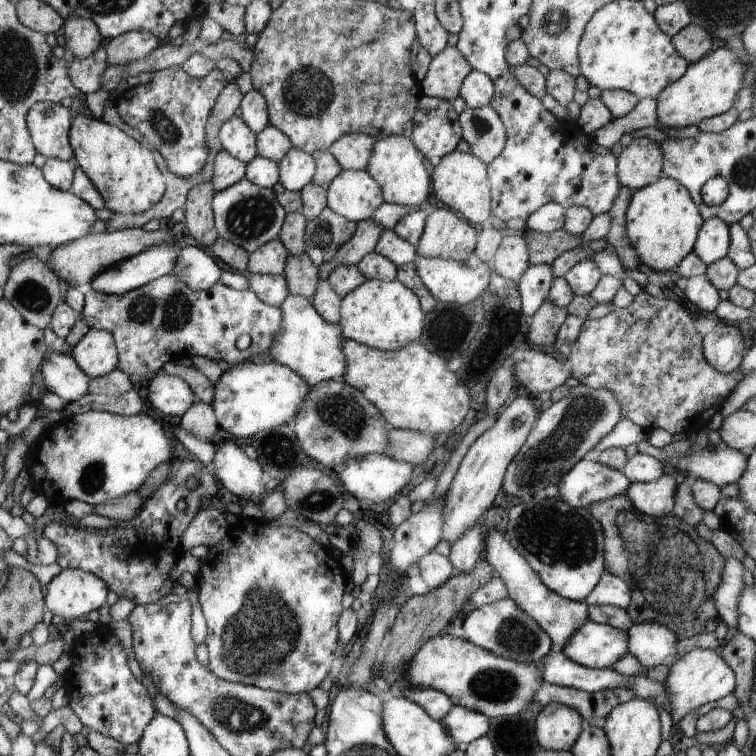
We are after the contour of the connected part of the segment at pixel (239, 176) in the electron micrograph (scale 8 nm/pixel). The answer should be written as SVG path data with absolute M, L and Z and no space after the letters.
M220 150L214 160L211 182L216 192L228 189L245 178L247 164L236 159L234 155L228 154L226 150Z

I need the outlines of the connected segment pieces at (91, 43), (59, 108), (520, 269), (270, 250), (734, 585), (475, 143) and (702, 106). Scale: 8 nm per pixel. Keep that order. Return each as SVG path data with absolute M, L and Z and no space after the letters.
M82 16L66 19L64 32L66 34L65 49L78 58L88 58L105 43L94 20L82 18Z
M40 101L40 106L32 106L32 114L27 114L27 126L32 126L32 138L36 138L39 154L48 158L73 161L70 148L70 122L72 114L62 104Z
M508 232L493 259L493 271L503 278L518 283L520 278L532 266L530 264L530 246L525 238Z
M279 239L260 246L250 255L249 274L280 275L286 270L290 252Z
M728 557L724 569L723 585L716 590L716 610L720 612L719 618L726 623L728 628L738 628L738 600L742 594L745 572L743 564L736 558Z
M493 107L469 108L460 114L463 139L478 159L488 164L504 150L507 131Z
M718 43L707 57L690 64L687 73L676 82L672 82L672 85L655 99L658 102L658 120L667 129L686 128L727 113L733 108L732 96L742 86L742 70L744 64L730 50L724 48L724 43Z

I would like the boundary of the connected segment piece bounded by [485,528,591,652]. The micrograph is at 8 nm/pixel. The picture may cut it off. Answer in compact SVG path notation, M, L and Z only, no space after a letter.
M486 528L485 533L487 534L485 561L491 564L495 573L506 584L508 597L536 620L536 623L550 636L552 643L556 644L556 650L562 652L564 646L568 646L575 634L587 624L591 607L583 601L572 601L551 591L532 570L531 564L512 546L503 532L496 528L492 528L492 530Z

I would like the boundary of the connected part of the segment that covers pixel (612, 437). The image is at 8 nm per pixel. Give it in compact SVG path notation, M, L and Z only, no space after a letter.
M623 418L614 426L610 434L604 436L604 438L585 455L585 459L597 461L598 456L608 448L621 447L626 449L632 444L638 445L640 442L648 439L650 431L651 430L645 430L633 422L630 422L630 420Z

